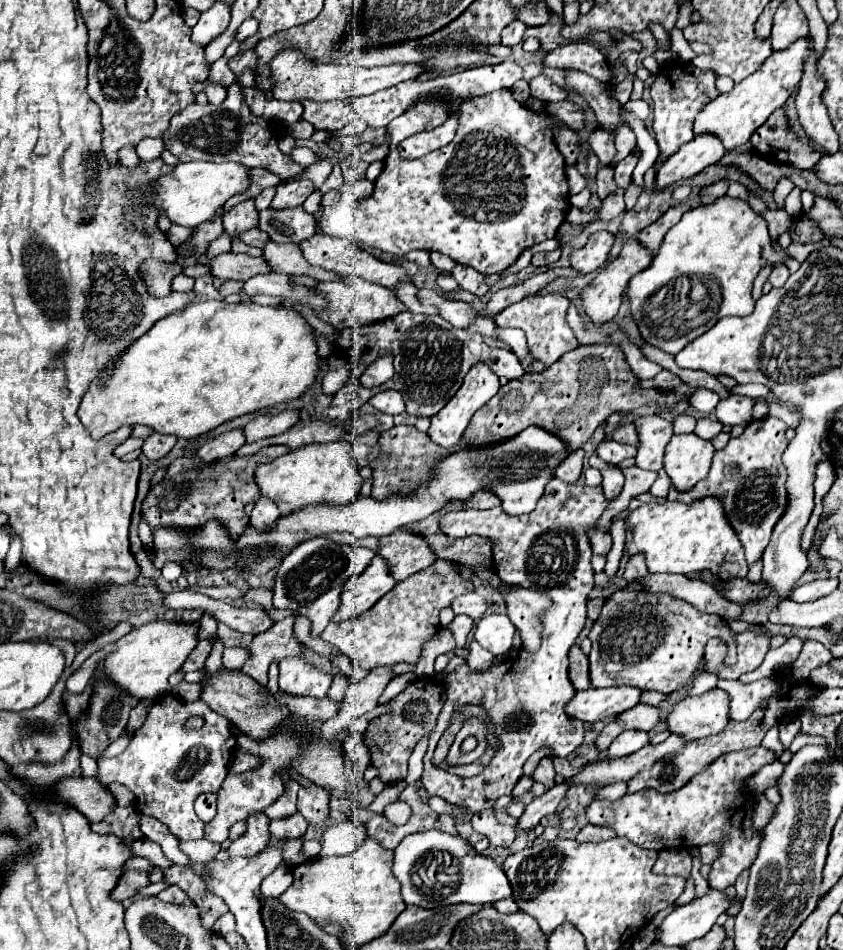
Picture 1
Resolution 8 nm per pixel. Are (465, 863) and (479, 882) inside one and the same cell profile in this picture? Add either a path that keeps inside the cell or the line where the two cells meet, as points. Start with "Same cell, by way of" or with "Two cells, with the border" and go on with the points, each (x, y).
Same cell, by way of (476, 871)

